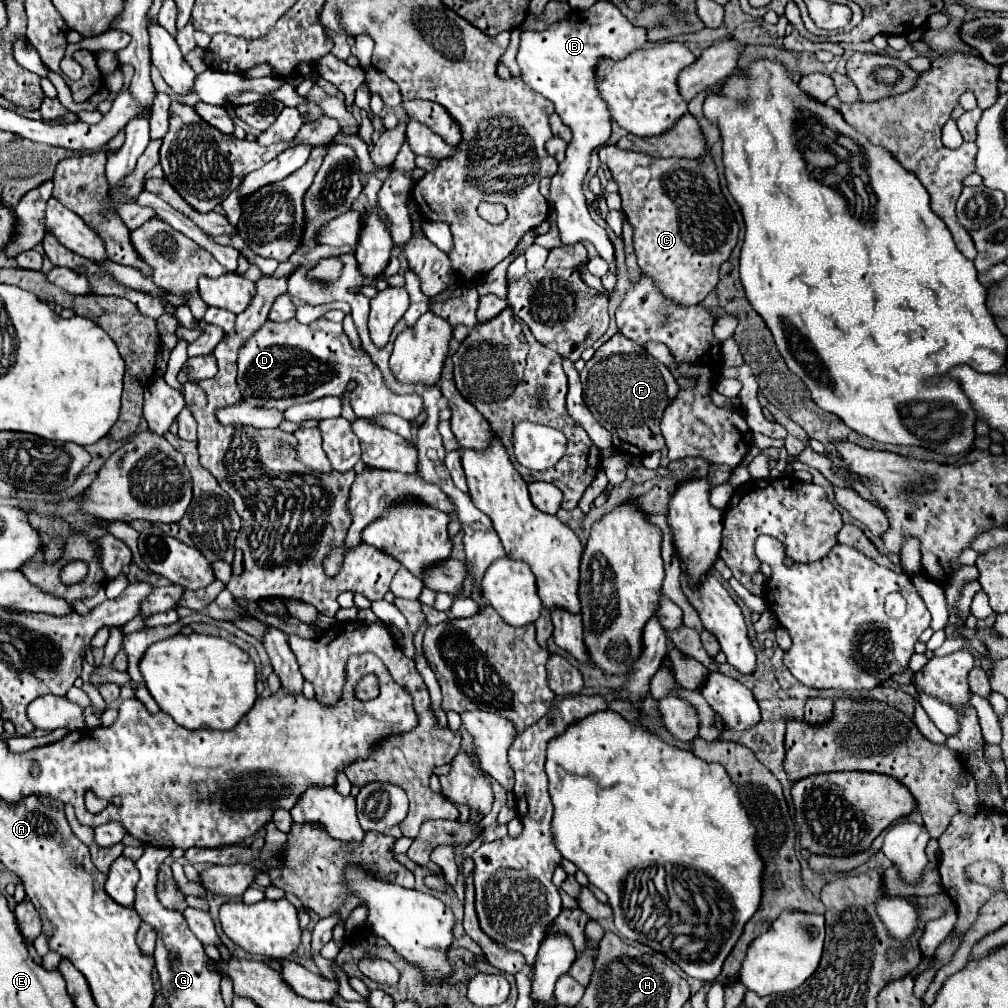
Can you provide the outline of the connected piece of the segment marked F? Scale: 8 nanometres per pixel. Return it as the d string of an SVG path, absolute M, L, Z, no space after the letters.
M618 332L594 352L580 376L584 402L592 416L612 434L616 452L632 458L644 458L666 446L660 432L660 416L678 396L678 384L668 366L650 356L634 340L624 340Z

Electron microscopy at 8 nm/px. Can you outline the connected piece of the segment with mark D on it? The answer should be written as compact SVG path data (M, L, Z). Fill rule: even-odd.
M324 316L310 324L300 324L296 318L286 322L266 320L264 328L250 336L244 342L244 348L240 348L238 386L244 402L258 408L286 410L294 404L312 402L324 396L342 396L350 380L356 380L357 384L350 398L357 417L394 412L404 420L412 420L422 412L420 396L398 396L390 392L370 356L364 350L354 350L342 330L342 324Z

